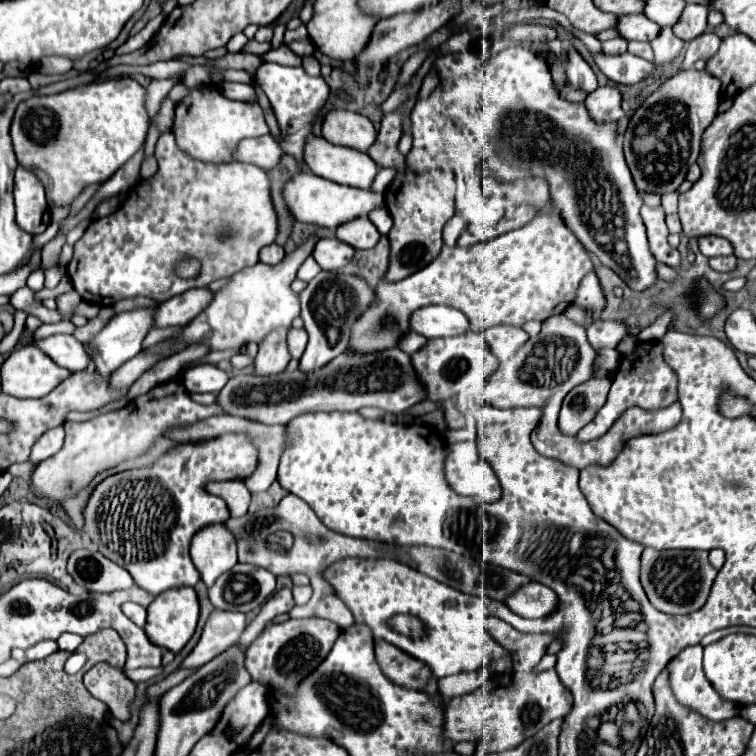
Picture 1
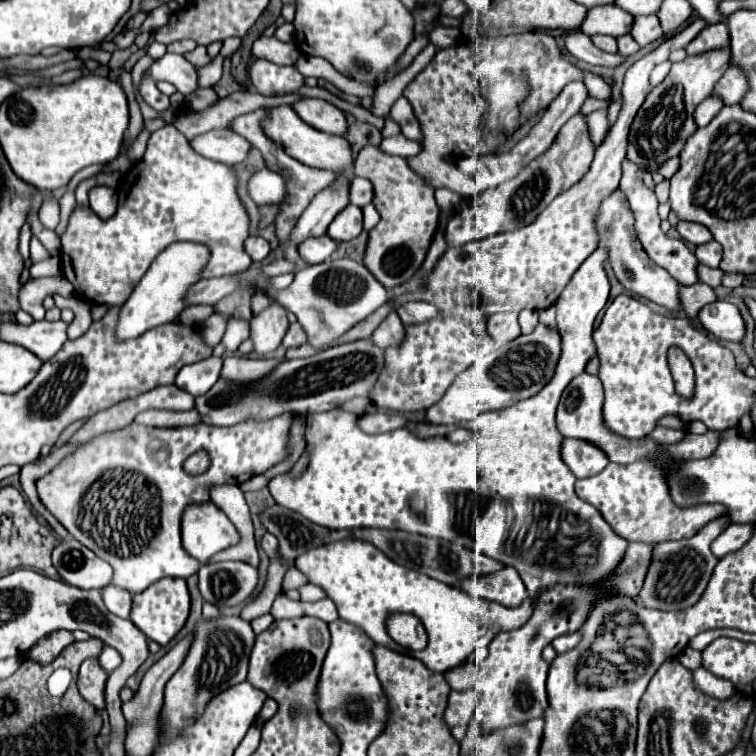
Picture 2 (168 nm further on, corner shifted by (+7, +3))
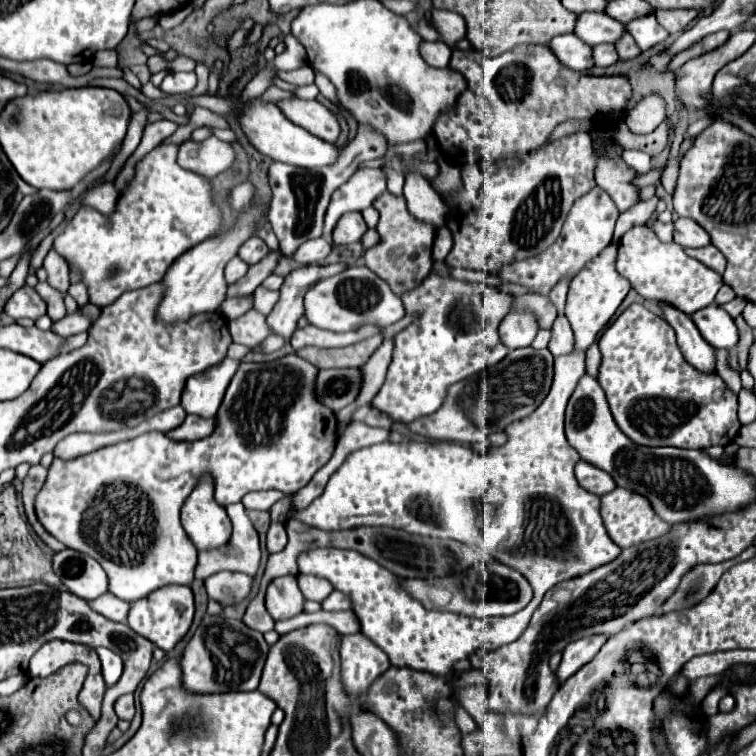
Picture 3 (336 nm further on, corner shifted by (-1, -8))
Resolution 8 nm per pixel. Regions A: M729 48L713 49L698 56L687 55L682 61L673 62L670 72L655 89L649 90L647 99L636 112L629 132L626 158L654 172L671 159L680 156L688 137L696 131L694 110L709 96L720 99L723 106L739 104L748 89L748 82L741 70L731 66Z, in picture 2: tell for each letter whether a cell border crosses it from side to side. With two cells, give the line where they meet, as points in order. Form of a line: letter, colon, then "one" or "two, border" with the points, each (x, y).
A: two, border (731, 66), (715, 83), (711, 89), (711, 95)

